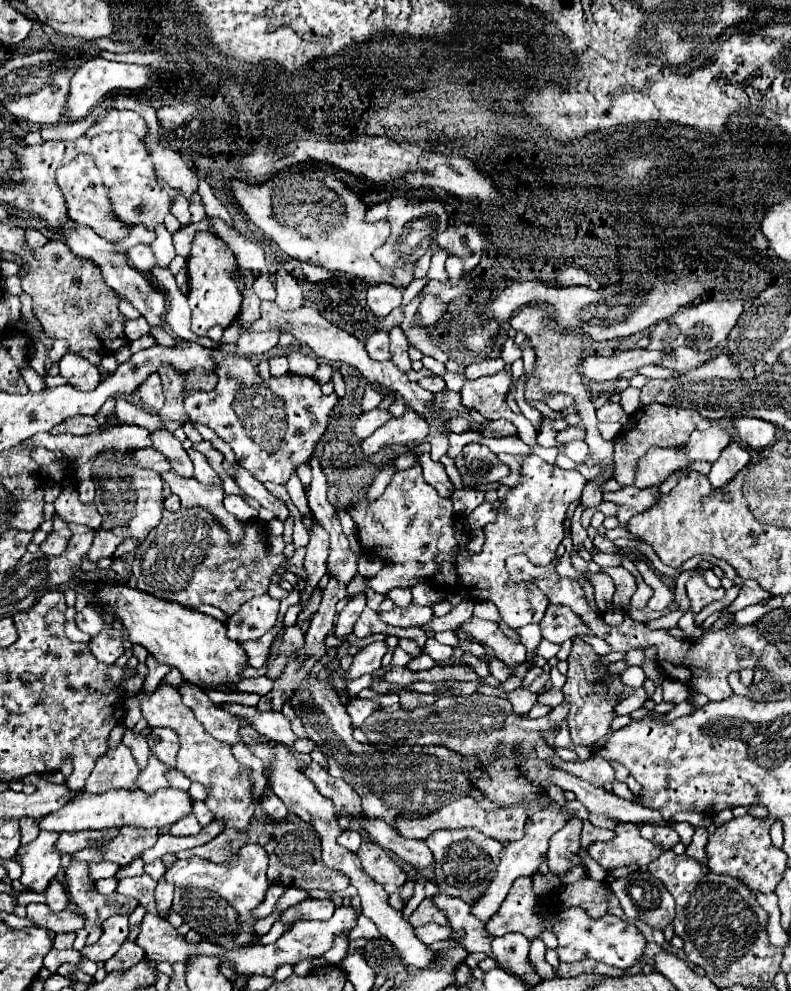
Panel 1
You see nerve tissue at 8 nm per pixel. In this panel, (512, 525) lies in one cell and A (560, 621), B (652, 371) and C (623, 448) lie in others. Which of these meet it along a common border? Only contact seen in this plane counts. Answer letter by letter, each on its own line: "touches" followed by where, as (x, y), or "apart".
A: touches (543, 614)
B: apart
C: apart

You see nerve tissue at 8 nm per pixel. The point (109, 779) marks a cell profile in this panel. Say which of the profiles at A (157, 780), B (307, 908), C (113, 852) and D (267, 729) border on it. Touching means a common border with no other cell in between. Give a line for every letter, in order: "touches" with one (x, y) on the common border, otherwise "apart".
A: touches (136, 777)
B: apart
C: apart
D: apart

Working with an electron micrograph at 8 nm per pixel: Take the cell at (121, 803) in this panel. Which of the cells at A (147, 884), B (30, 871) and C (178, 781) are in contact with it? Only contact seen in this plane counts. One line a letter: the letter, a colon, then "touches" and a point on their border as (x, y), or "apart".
A: apart
B: touches (50, 830)
C: touches (178, 788)

